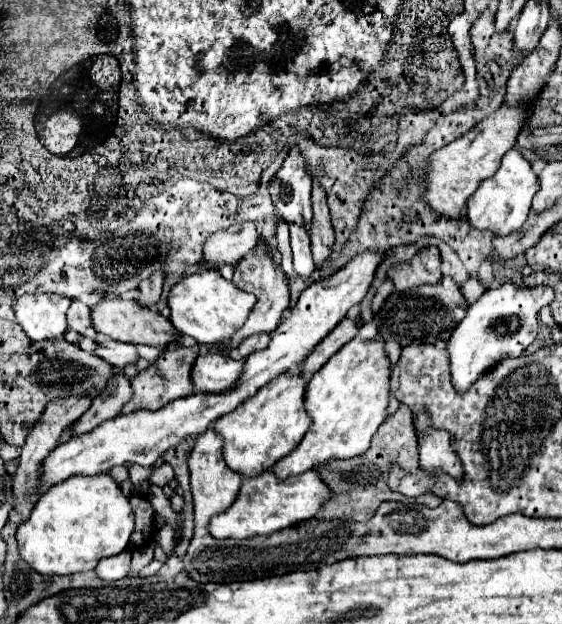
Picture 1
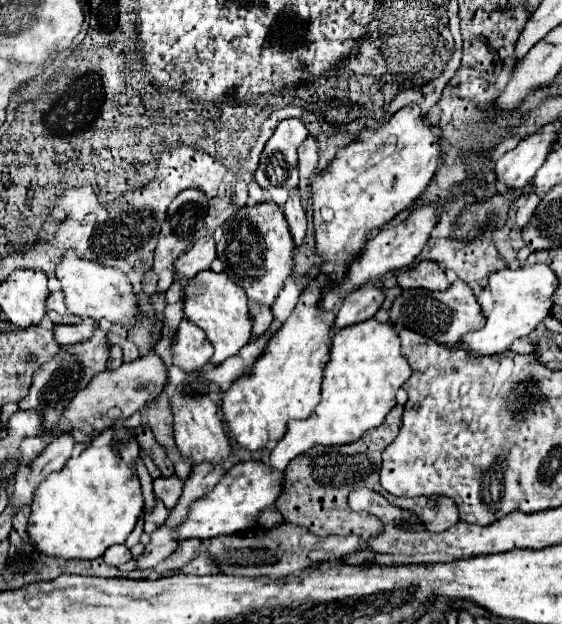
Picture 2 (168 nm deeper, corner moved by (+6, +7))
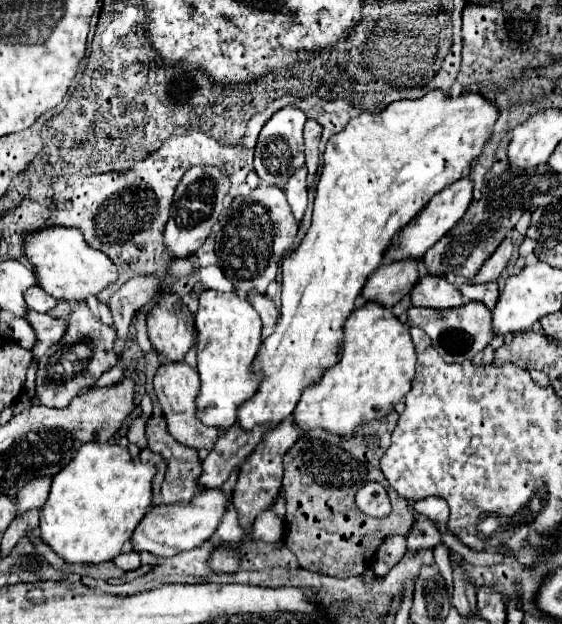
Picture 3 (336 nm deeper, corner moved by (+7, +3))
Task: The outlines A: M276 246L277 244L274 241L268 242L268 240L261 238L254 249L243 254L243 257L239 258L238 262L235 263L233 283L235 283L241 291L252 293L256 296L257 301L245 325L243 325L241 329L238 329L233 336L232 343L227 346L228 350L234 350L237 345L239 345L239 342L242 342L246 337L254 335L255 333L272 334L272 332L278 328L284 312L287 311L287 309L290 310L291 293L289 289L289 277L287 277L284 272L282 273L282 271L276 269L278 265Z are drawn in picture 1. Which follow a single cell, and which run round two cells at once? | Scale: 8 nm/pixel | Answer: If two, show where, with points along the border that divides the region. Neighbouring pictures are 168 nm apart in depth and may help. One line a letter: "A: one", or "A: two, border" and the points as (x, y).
A: one

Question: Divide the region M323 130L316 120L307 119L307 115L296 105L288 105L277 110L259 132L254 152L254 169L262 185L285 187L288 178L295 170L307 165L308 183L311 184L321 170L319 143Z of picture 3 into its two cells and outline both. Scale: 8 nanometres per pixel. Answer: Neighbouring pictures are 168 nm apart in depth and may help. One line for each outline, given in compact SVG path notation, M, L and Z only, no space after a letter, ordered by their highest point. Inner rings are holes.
M296 105L277 110L259 132L254 152L254 169L262 185L285 187L295 170L305 165L304 127L307 115Z
M308 119L304 127L304 157L308 169L308 183L311 184L321 170L319 143L323 130L316 120Z

